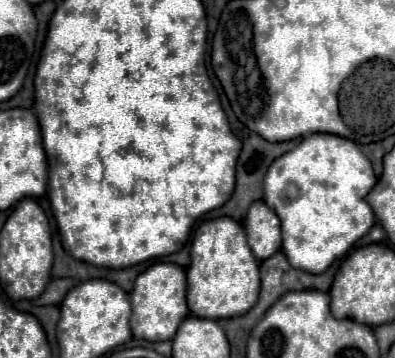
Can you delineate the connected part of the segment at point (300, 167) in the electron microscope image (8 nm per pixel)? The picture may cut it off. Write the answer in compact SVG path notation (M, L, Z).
M312 133L304 137L292 151L278 157L264 177L264 203L280 217L282 251L290 265L310 273L322 273L334 259L344 257L374 223L374 213L366 201L366 195L374 183L376 175L370 161L362 155L354 141L338 135Z

